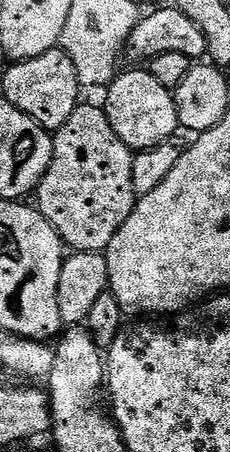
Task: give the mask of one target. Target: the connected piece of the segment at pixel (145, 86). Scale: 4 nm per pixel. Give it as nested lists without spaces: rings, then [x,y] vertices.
[[[147,70],[141,72],[121,71],[111,84],[107,85],[108,97],[102,101],[104,113],[110,118],[110,126],[114,126],[114,134],[126,142],[126,146],[141,152],[150,146],[158,146],[162,142],[173,139],[180,128],[180,119],[176,109],[176,97],[158,78],[154,78]]]

